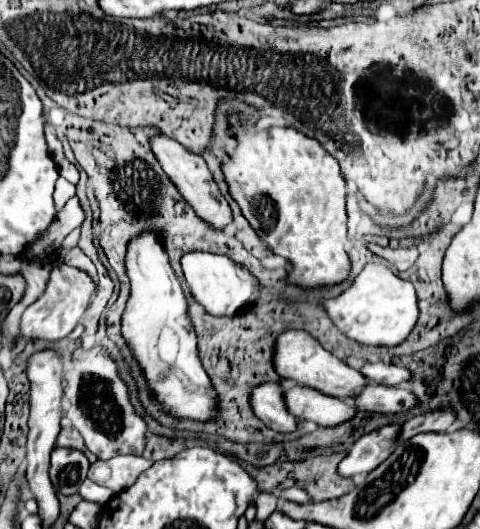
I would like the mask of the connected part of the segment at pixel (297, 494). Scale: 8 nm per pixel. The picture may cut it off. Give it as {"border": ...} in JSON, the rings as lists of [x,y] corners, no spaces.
{"border":[[[293,487],[285,489],[279,493],[279,499],[293,501],[294,503],[304,504],[311,501],[309,494],[301,488]]]}

